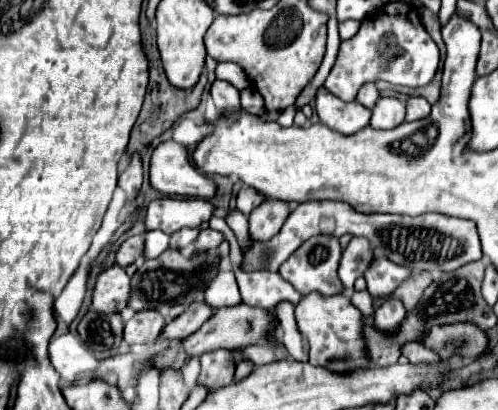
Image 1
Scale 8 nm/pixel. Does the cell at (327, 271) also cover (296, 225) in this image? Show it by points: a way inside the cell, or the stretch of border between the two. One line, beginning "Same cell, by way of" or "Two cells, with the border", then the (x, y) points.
Two cells, with the border (278, 272), (279, 267), (312, 236), (329, 234), (339, 238)

